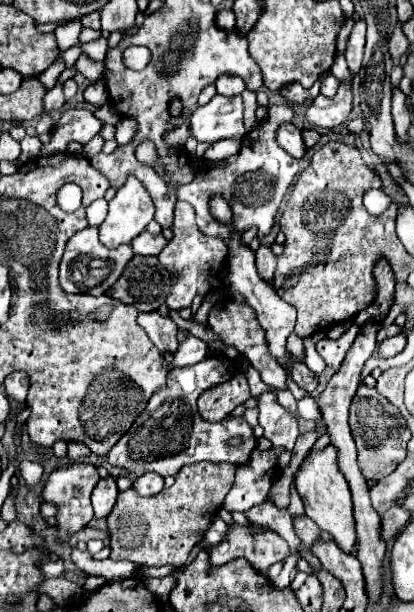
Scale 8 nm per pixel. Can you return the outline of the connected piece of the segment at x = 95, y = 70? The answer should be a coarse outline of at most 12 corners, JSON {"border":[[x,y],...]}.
{"border":[[81,54],[75,68],[91,81],[104,76],[104,62]]}

